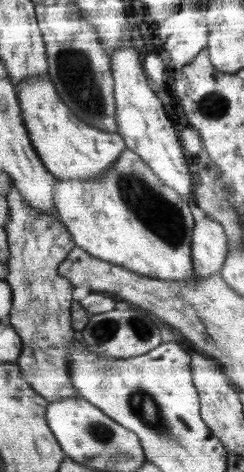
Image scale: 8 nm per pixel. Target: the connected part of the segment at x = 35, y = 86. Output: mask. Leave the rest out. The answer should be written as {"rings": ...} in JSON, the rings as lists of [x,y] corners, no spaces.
{"rings":[[[49,76],[18,84],[16,97],[22,109],[24,126],[44,167],[62,180],[92,180],[106,174],[127,149],[120,133],[112,133],[86,124],[70,111],[56,93]]]}

